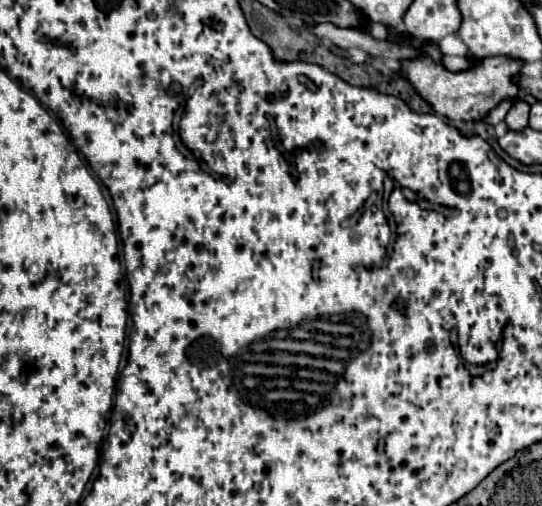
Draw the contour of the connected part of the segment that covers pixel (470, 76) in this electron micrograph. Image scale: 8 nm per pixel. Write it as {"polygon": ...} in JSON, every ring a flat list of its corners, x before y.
{"polygon":[[427,44,425,46,423,58,417,60,407,60,403,62,403,74,405,78,415,86,415,90,433,106,433,110,439,116,447,116,455,122,459,120,479,120,483,118,491,108,495,108,501,100,505,98,515,98,519,88,513,84,513,74,519,72,521,62,519,60,509,60,509,58,483,58,473,64,471,70,453,74,441,66,441,50,437,44]]}

